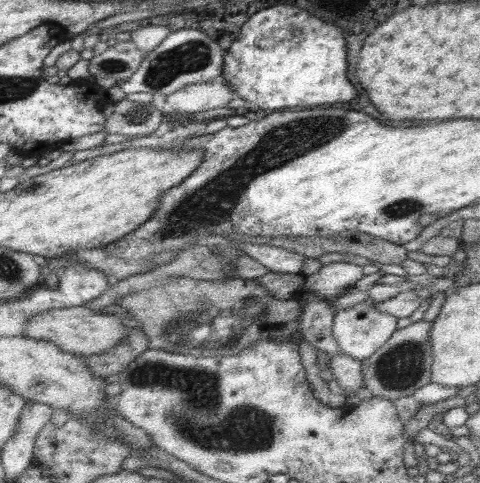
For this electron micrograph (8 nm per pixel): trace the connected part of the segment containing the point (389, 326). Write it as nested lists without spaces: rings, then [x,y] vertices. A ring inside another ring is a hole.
[[[370,298],[358,302],[345,310],[335,311],[332,318],[332,336],[344,355],[358,361],[369,358],[377,348],[387,342],[391,334],[396,330],[396,318],[390,314],[383,314],[374,308],[375,302]]]

